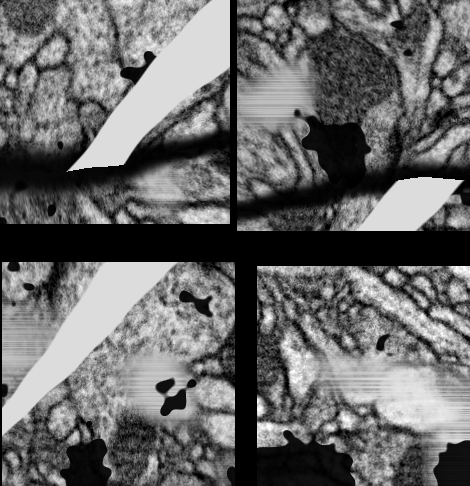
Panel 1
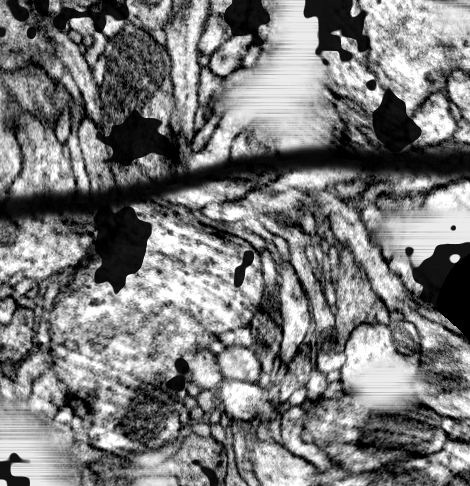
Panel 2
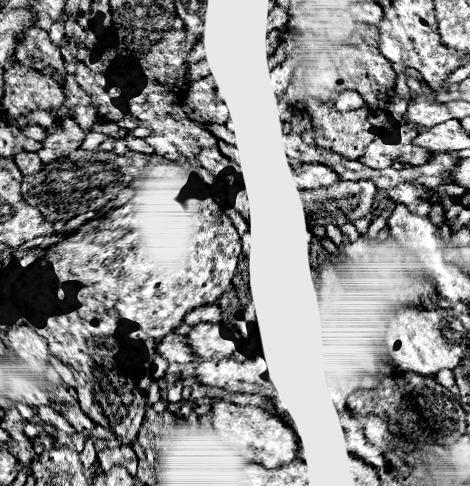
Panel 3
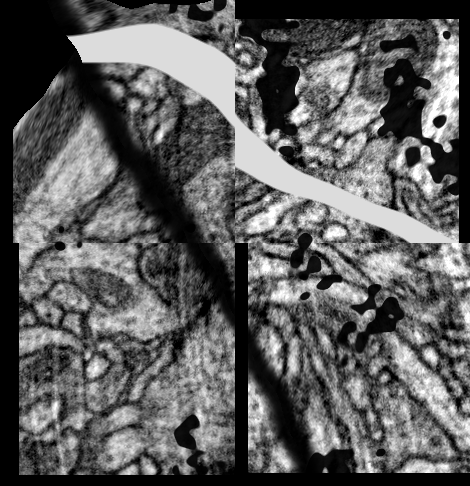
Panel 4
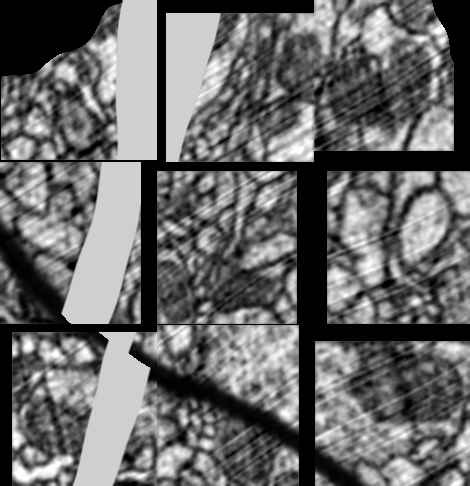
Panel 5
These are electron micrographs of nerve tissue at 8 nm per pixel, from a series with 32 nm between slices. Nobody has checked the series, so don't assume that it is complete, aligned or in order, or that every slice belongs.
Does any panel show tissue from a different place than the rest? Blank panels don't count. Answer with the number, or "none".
none

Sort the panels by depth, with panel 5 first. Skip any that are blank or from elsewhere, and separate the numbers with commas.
5, 3, 4, 1, 2

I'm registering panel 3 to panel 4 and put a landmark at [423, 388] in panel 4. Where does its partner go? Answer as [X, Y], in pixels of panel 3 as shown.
[414, 238]

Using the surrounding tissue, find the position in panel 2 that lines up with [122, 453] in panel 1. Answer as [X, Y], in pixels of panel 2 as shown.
[134, 421]

